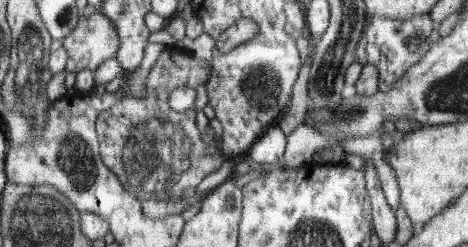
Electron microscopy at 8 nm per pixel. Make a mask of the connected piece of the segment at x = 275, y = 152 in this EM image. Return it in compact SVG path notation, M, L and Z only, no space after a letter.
M276 125L260 135L249 148L249 156L260 164L273 164L279 162L285 154L287 137Z

